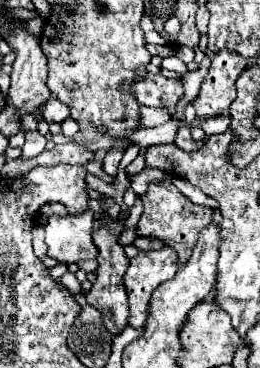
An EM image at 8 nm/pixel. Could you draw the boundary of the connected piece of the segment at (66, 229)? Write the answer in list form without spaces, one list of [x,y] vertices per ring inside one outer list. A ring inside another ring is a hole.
[[[88,209],[80,217],[60,217],[52,215],[46,223],[46,245],[48,245],[48,257],[60,261],[60,263],[76,263],[80,259],[96,259],[98,249],[92,243],[92,229],[94,213]]]

